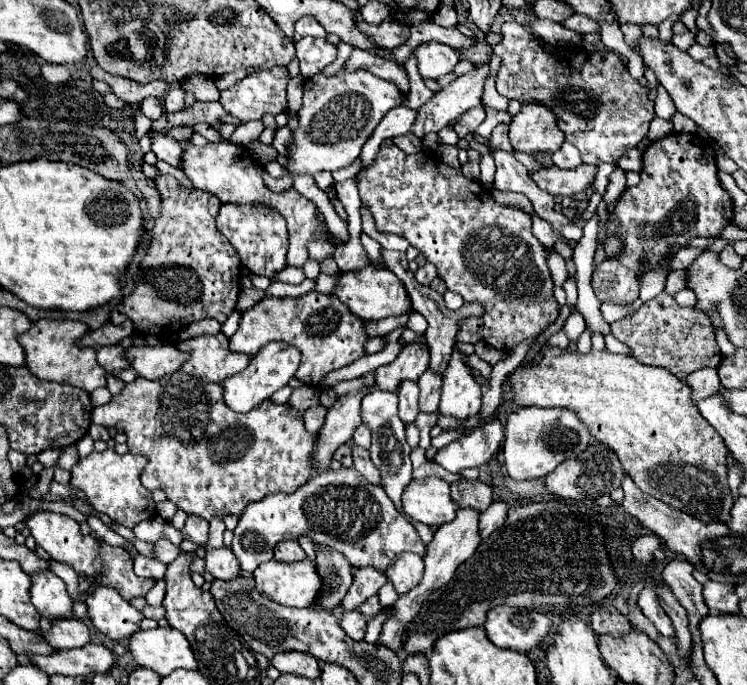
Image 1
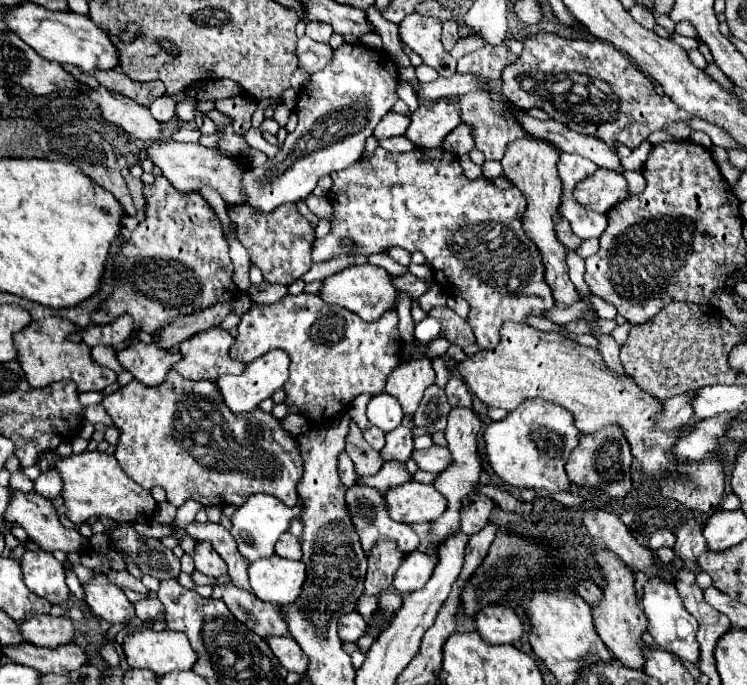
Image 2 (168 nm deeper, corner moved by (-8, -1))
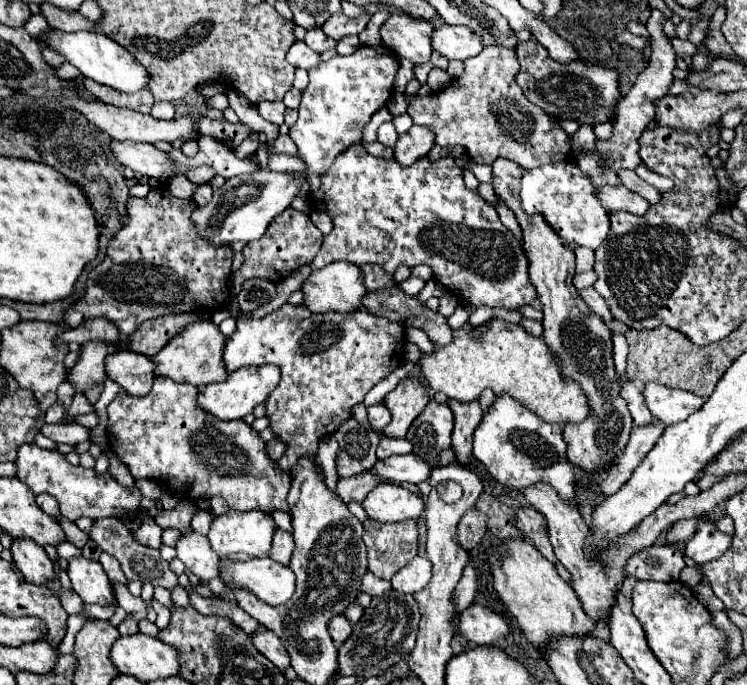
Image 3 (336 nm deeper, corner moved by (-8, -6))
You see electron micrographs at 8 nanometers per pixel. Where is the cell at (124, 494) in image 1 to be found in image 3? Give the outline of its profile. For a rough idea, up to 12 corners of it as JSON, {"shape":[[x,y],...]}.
{"shape":[[17,450],[17,478],[75,522],[137,512],[141,494],[57,450]]}

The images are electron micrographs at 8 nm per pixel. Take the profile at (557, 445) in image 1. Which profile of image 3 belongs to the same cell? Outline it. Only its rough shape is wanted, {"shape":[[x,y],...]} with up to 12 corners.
{"shape":[[501,394],[473,456],[505,488],[551,484],[581,510],[559,424]]}

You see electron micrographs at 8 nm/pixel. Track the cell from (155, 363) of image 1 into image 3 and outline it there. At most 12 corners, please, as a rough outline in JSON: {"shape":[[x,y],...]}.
{"shape":[[131,350],[105,358],[107,376],[131,396],[155,380],[151,358]]}

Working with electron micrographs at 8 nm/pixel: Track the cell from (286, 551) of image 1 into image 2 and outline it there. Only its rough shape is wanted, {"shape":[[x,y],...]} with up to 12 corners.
{"shape":[[291,533],[275,545],[275,553],[283,559],[301,561],[301,541]]}

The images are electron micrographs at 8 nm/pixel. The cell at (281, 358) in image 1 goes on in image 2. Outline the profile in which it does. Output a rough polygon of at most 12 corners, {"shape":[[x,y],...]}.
{"shape":[[281,349],[223,375],[217,387],[233,413],[253,411],[281,389],[291,359]]}

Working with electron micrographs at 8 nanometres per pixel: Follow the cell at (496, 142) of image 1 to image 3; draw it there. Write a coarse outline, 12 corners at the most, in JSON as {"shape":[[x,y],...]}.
{"shape":[[483,48],[407,114],[435,144],[523,170],[571,136],[527,102],[517,54]]}

